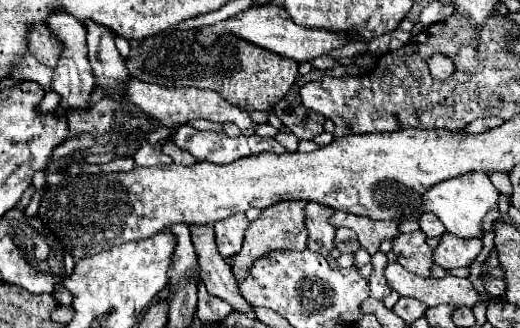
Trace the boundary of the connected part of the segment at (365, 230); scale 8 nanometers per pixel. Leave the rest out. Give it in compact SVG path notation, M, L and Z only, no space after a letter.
M335 211L329 219L333 227L349 227L359 235L359 243L373 255L379 249L379 243L383 239L393 239L399 235L397 231L397 219L389 221L375 221L361 215L351 215L347 211Z

